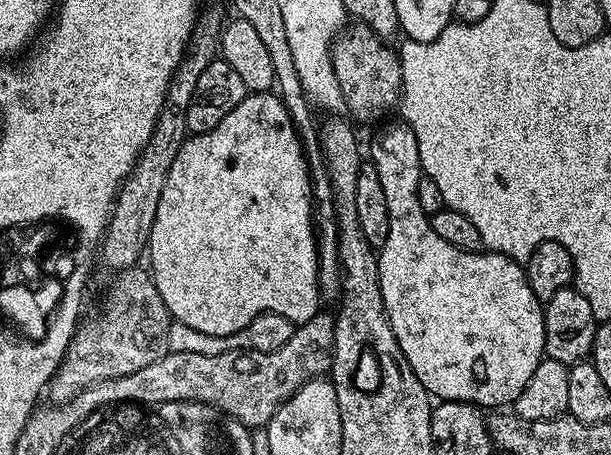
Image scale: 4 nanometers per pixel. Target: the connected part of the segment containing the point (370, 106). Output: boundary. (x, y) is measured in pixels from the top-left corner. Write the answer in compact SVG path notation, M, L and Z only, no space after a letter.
M361 23L354 26L356 27L350 30L347 28L333 40L330 52L332 68L338 81L341 102L351 115L349 118L357 124L374 125L389 116L399 104L401 63L399 54L393 48L384 49L383 40L368 27Z

